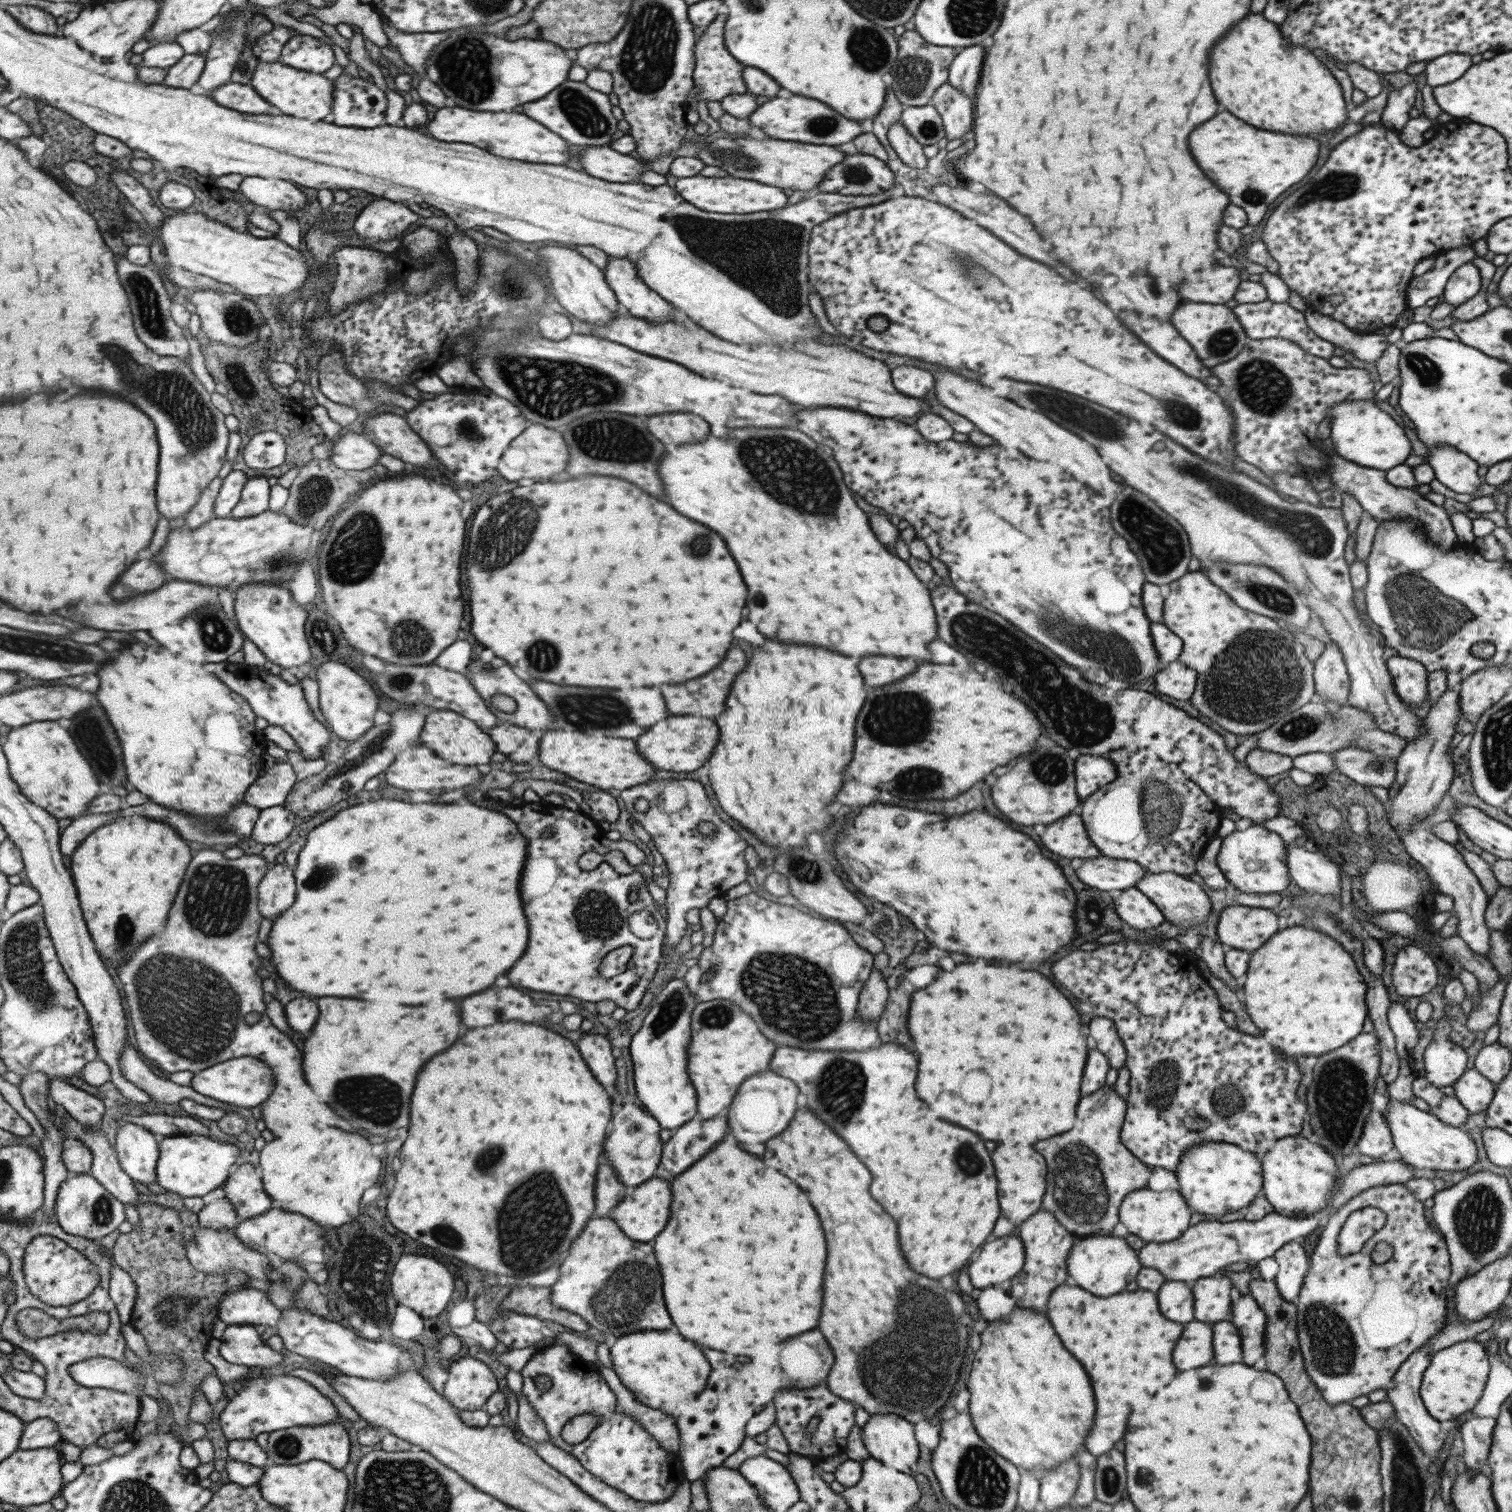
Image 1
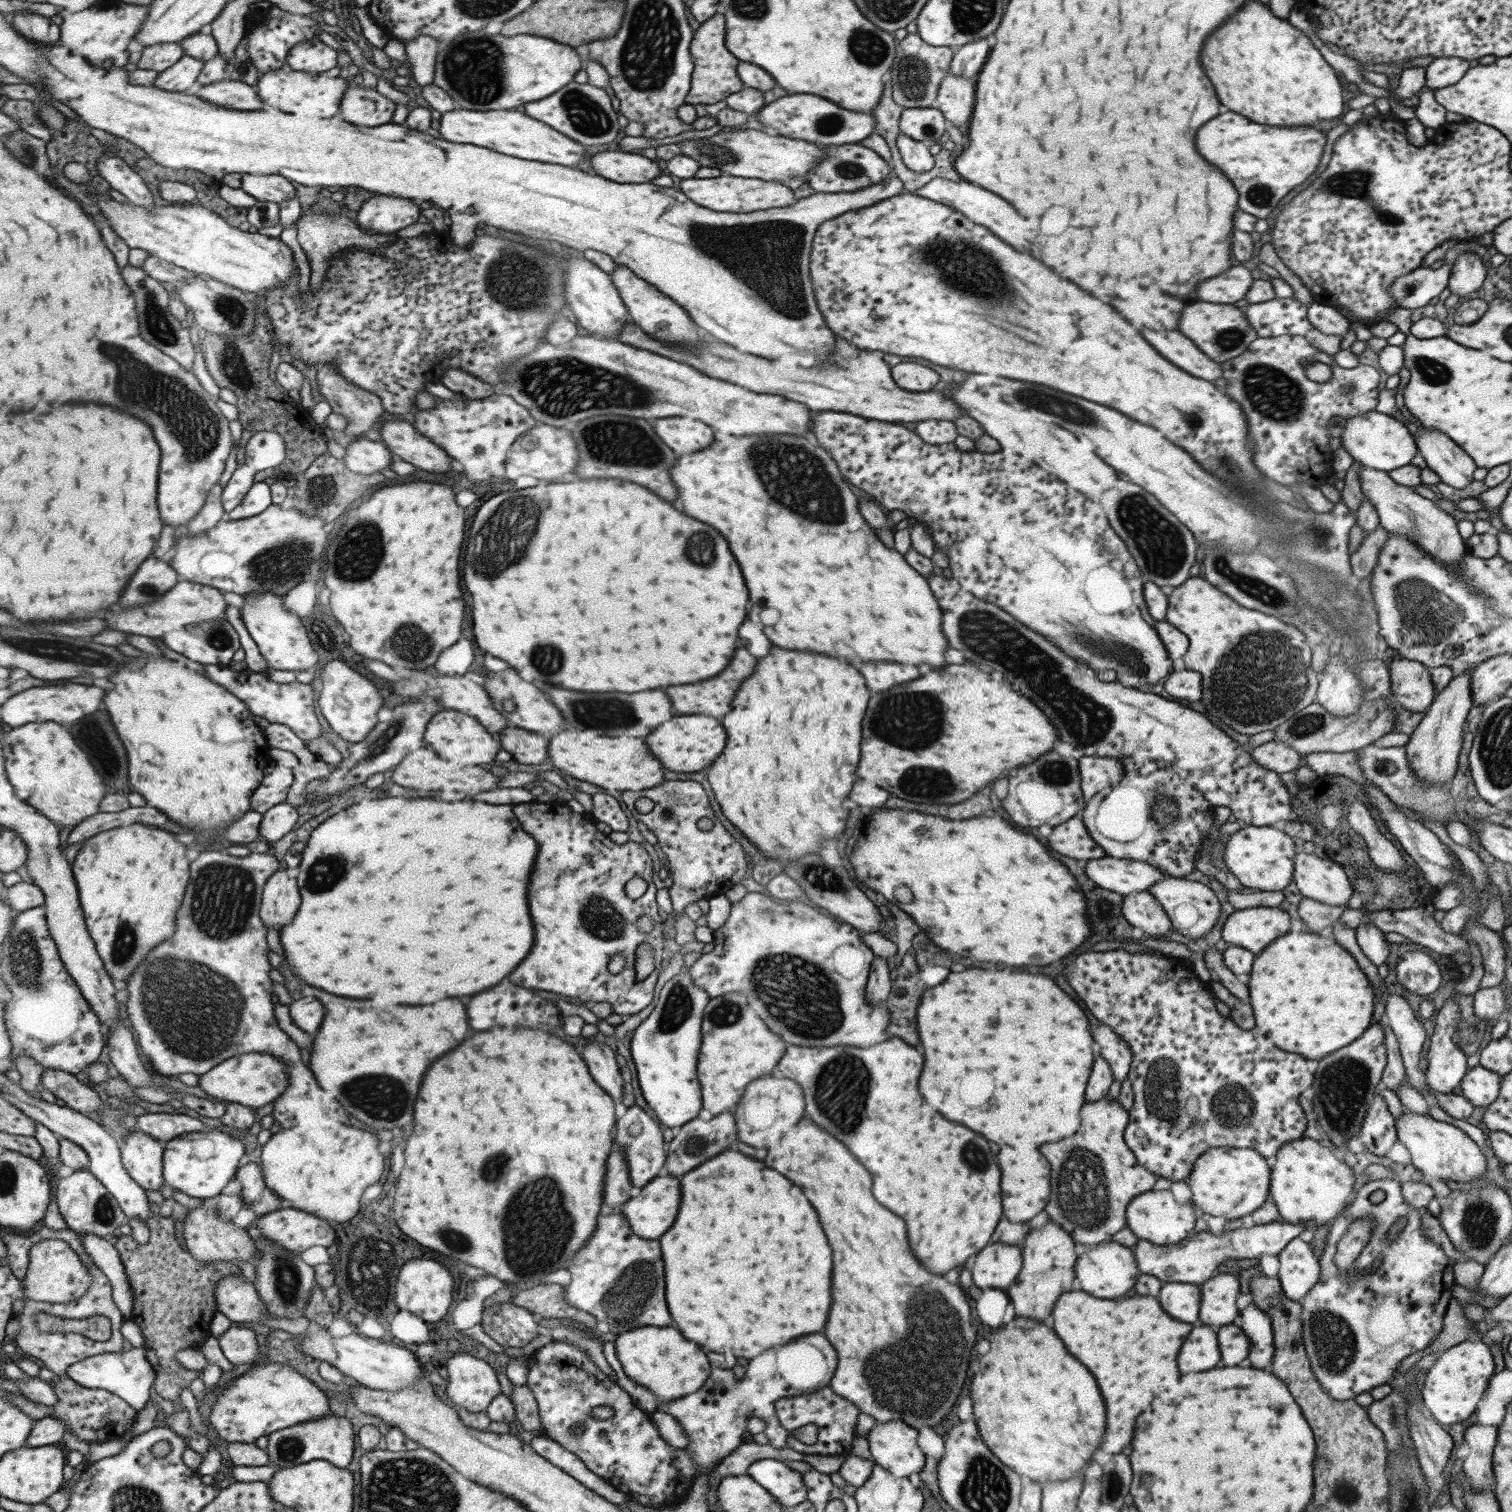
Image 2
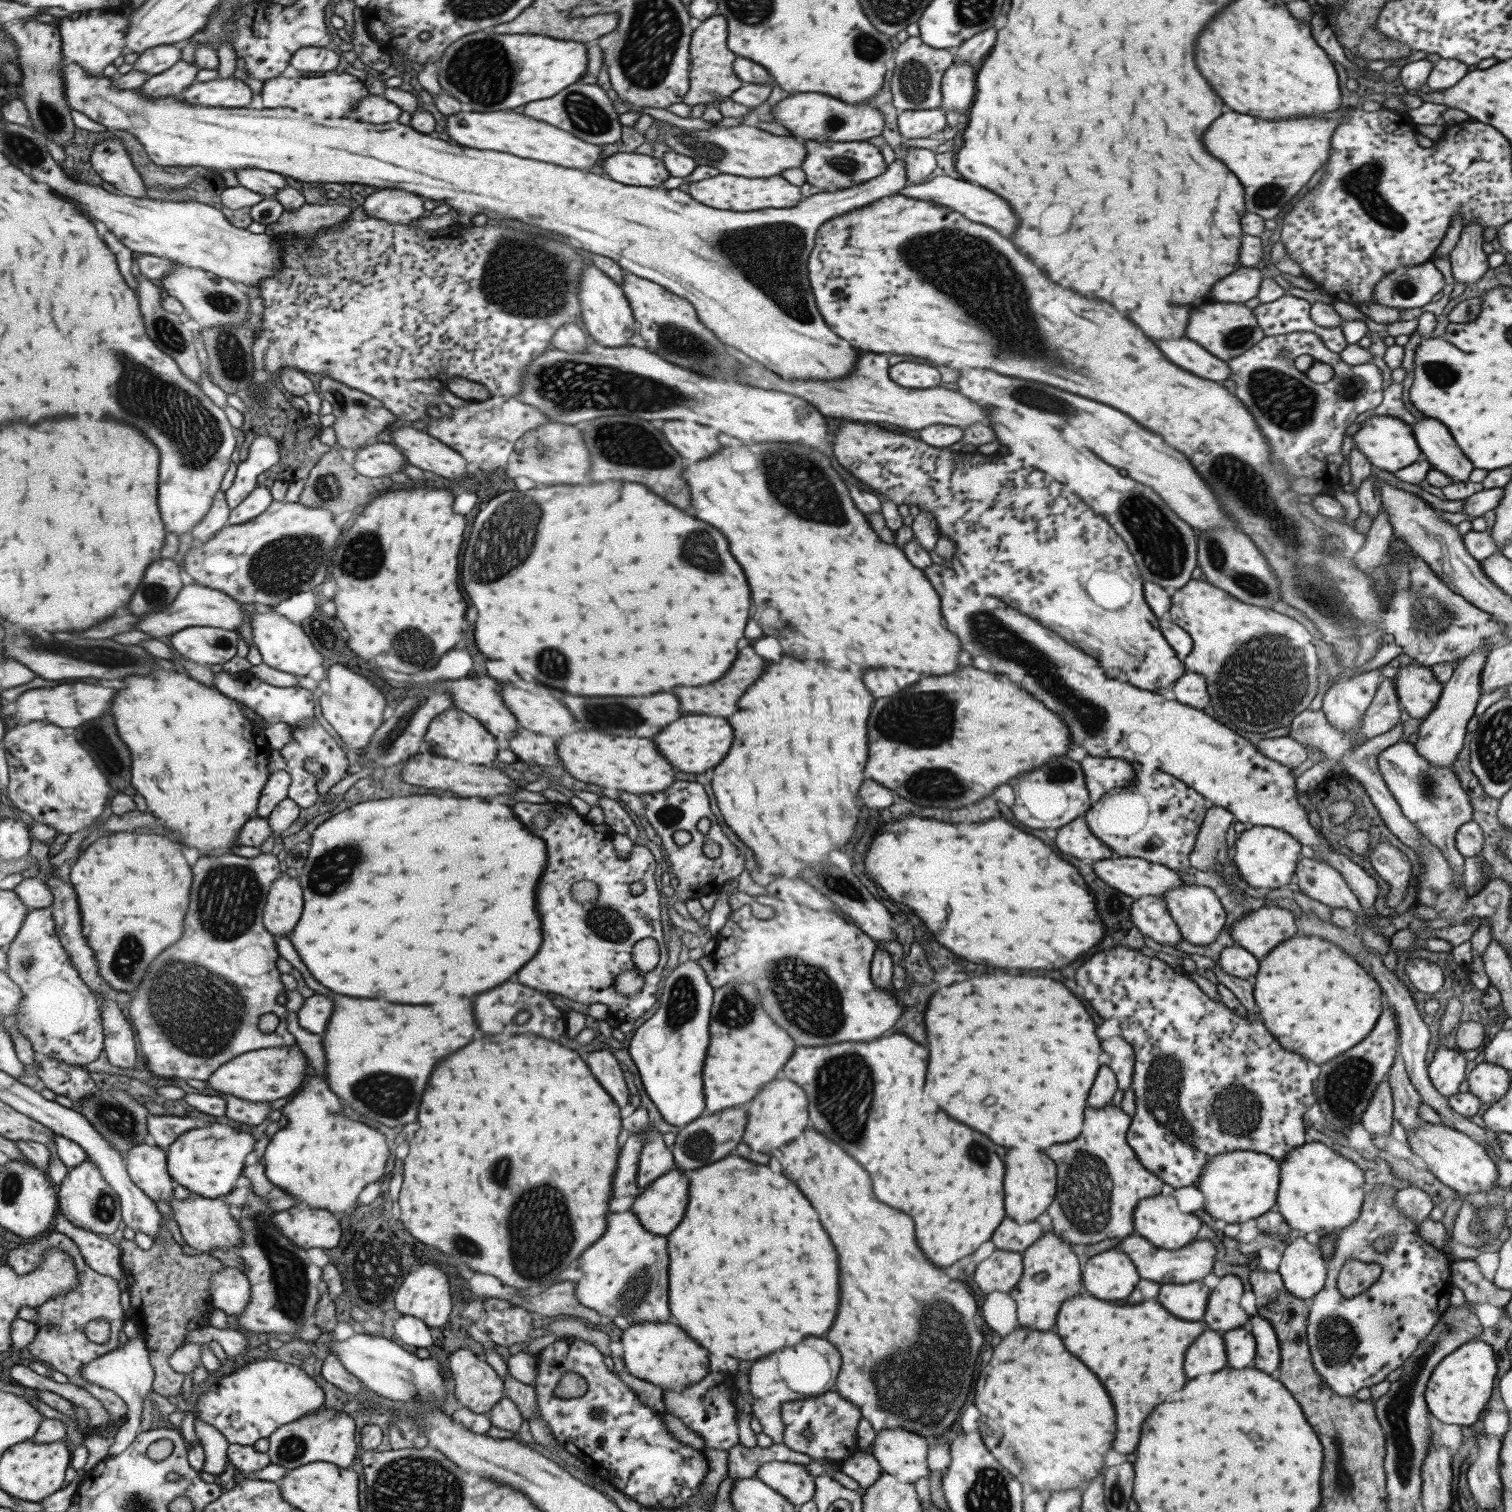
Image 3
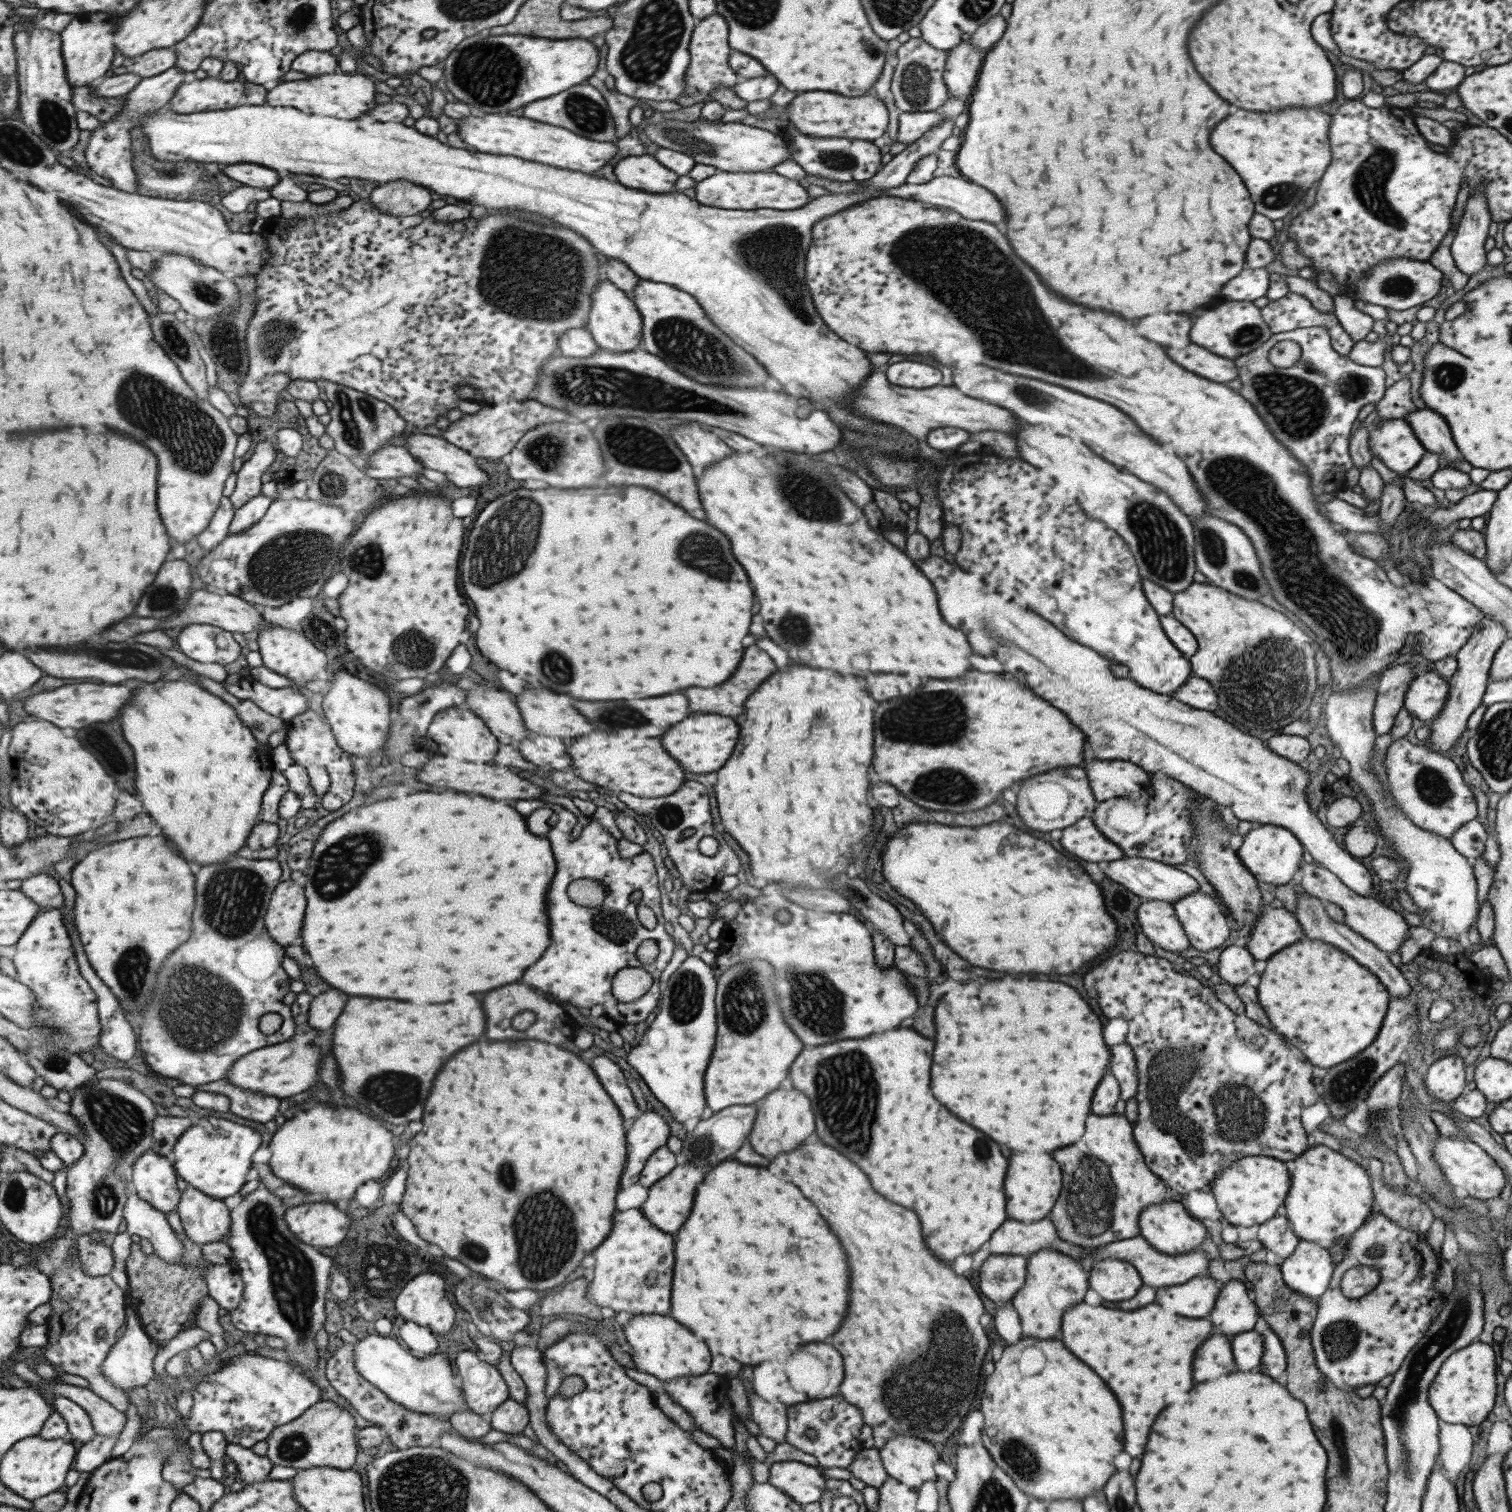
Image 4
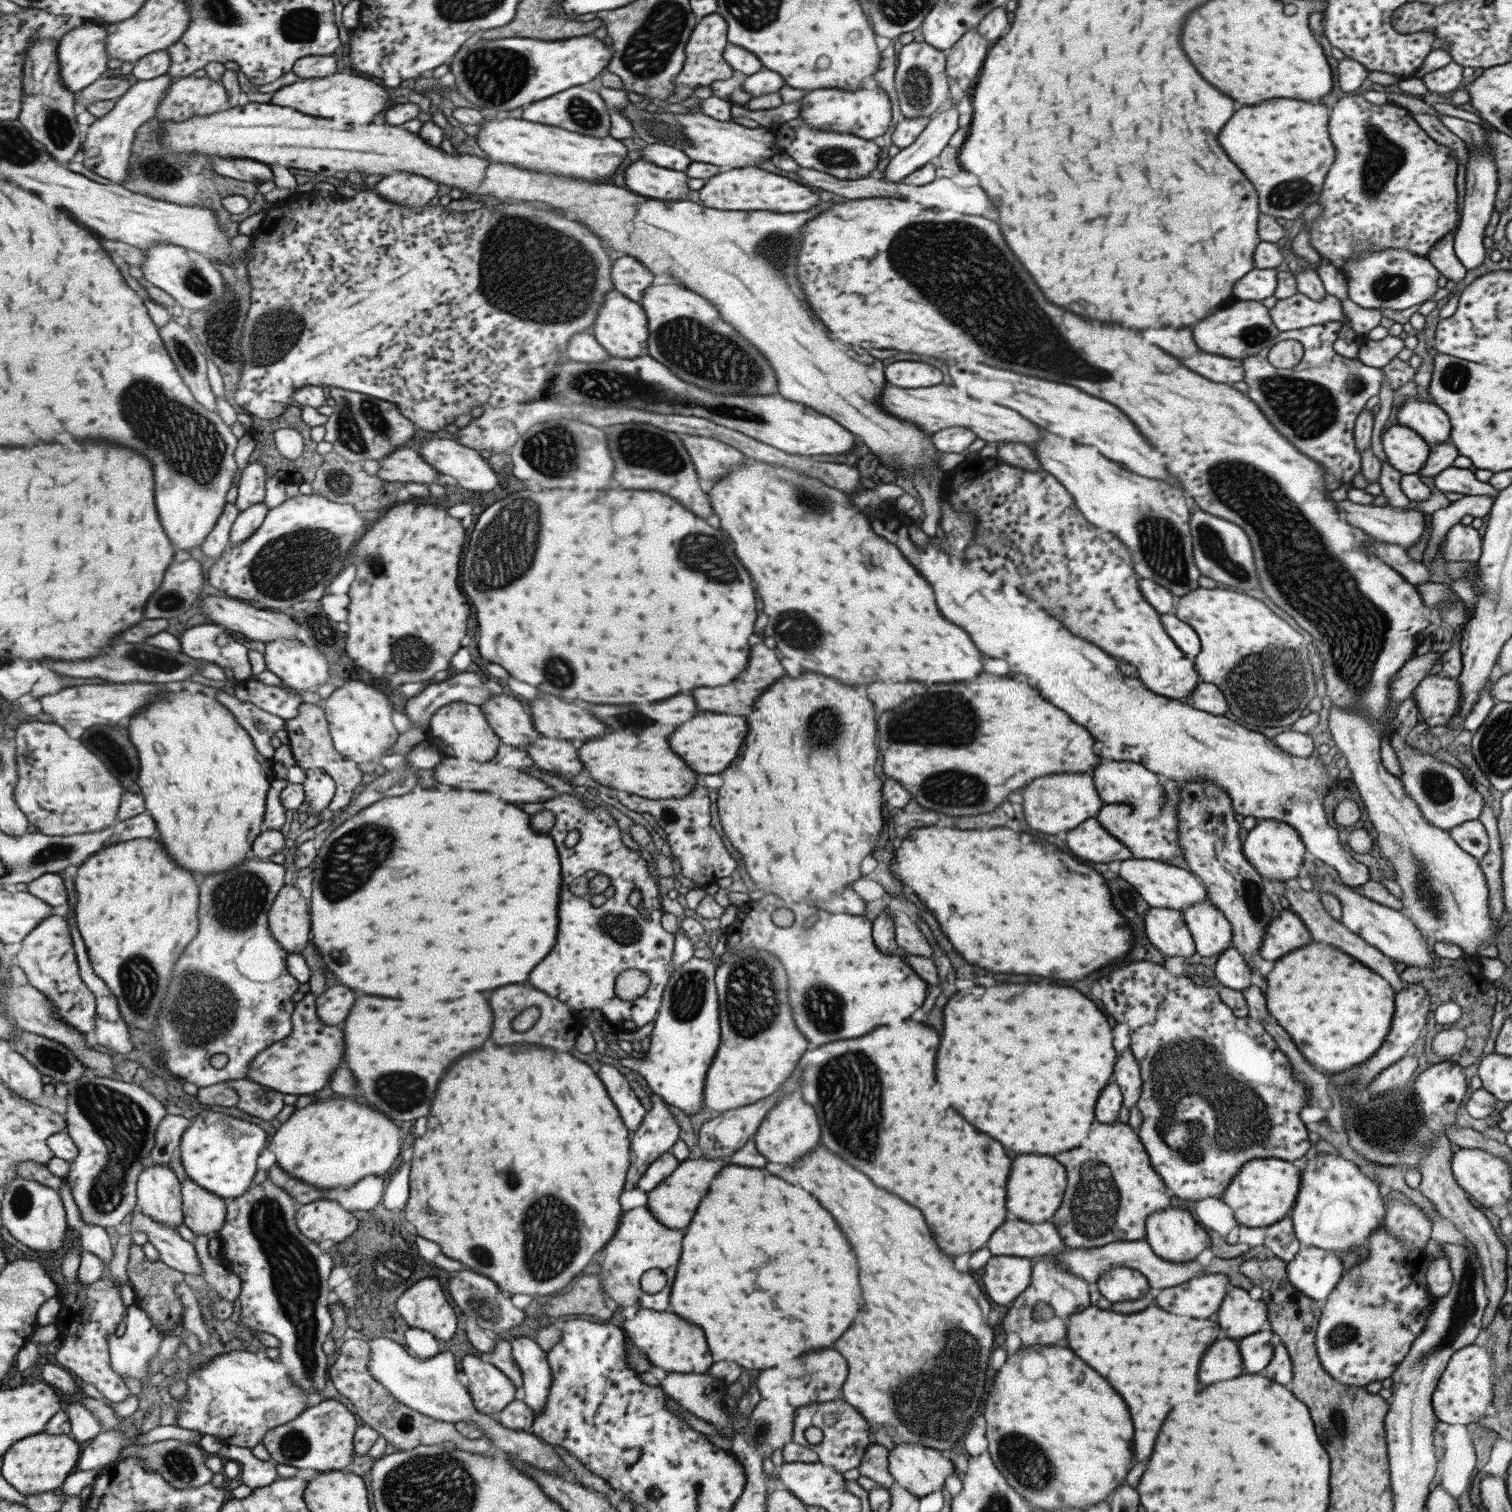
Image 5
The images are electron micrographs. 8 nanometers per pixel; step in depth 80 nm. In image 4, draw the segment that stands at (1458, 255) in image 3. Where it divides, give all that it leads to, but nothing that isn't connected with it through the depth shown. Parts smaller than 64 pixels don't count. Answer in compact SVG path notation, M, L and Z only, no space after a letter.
M1478 187L1467 198L1463 215L1449 245L1453 264L1468 277L1477 274L1486 263L1483 244L1488 237L1489 223L1486 197Z

